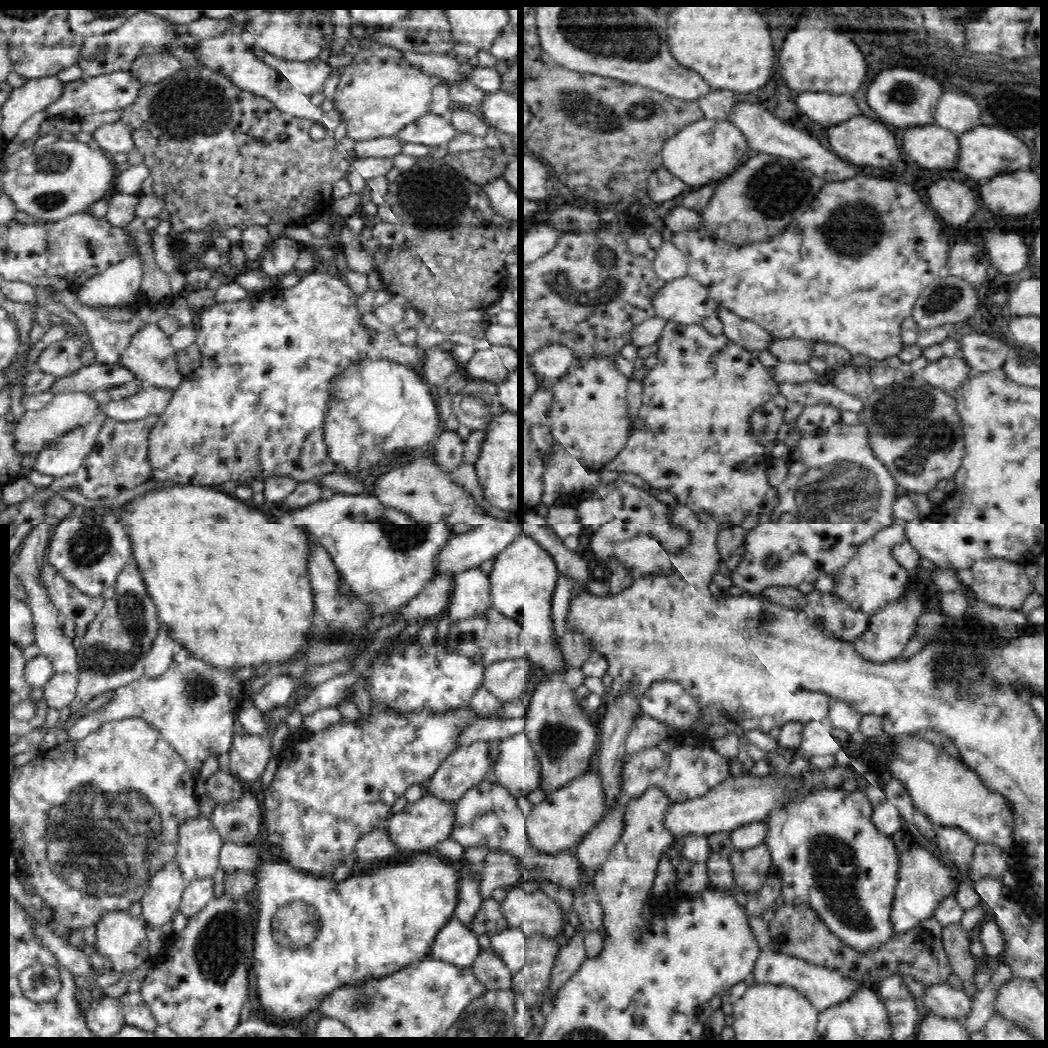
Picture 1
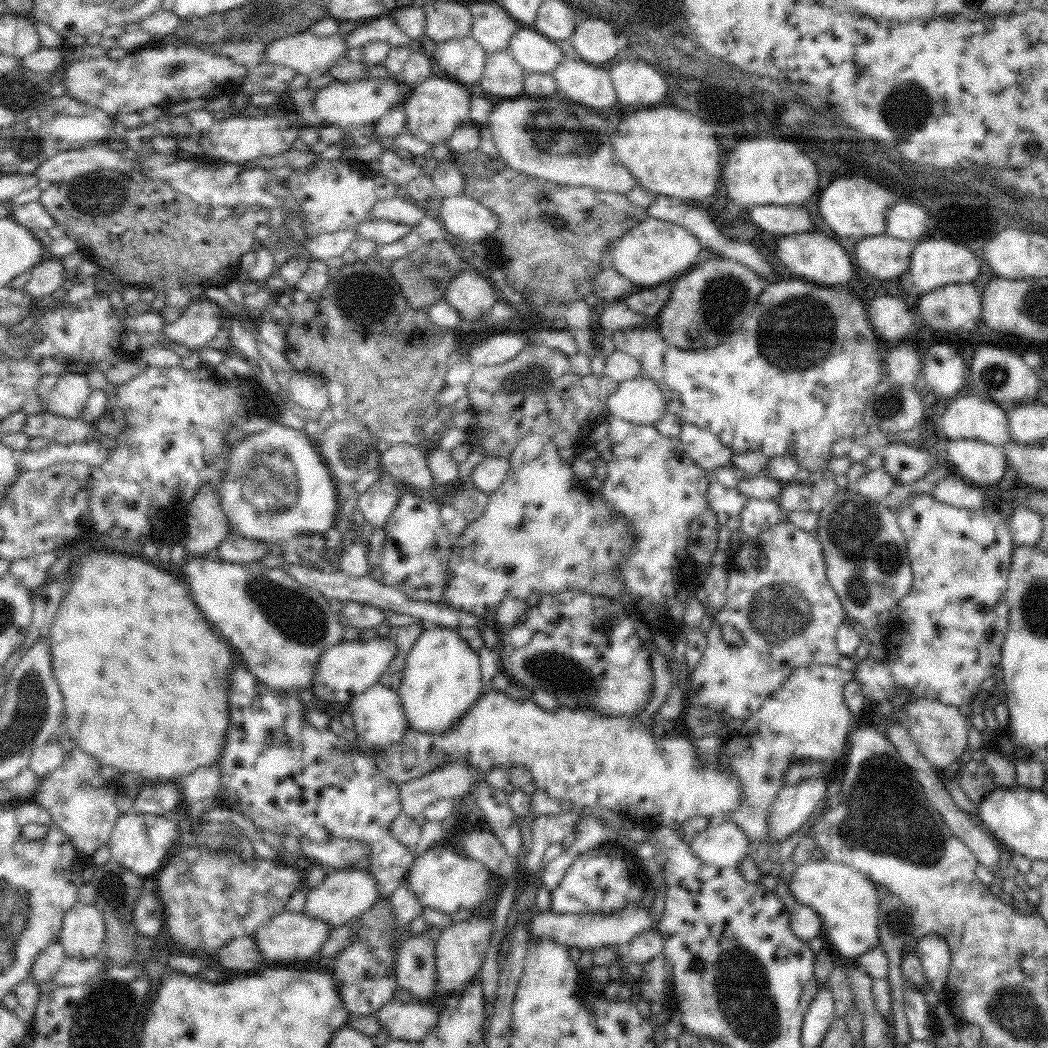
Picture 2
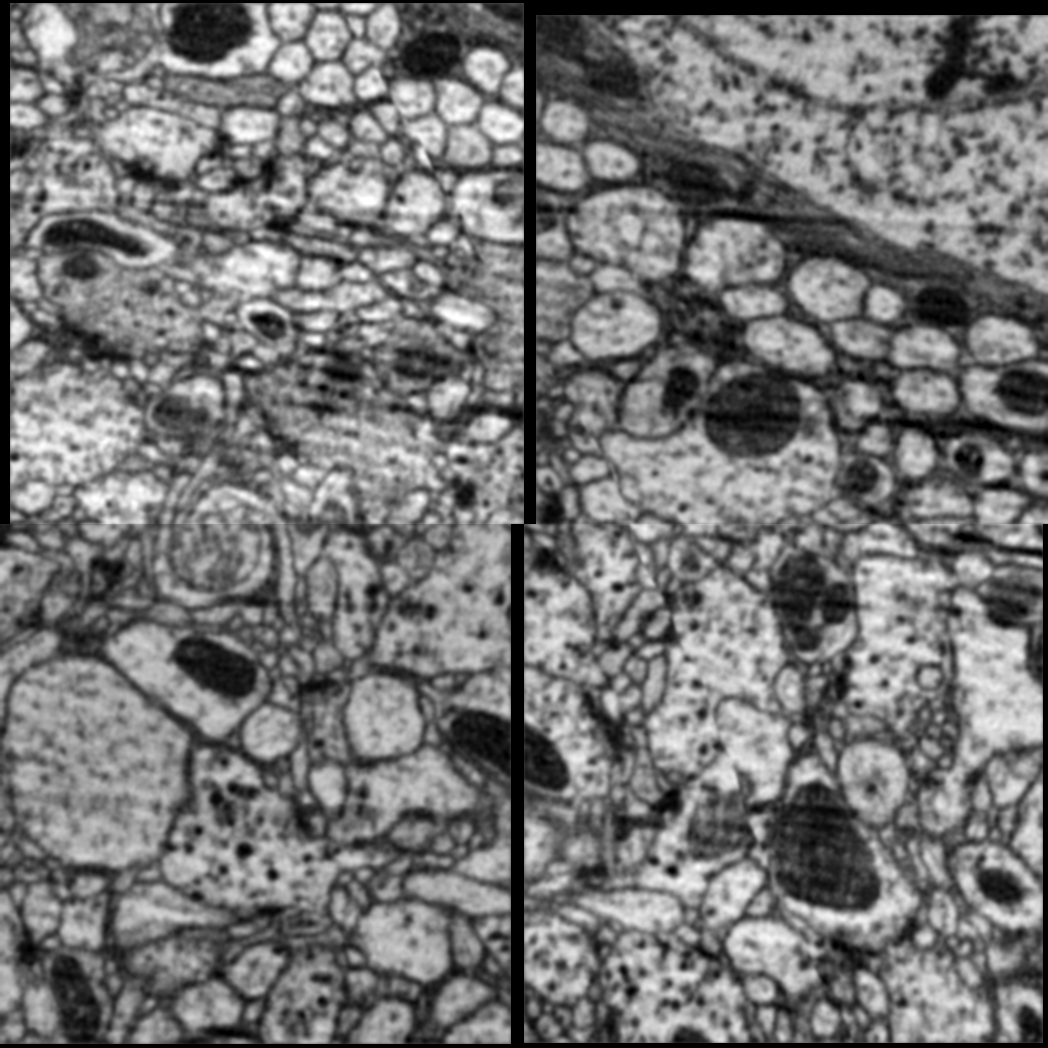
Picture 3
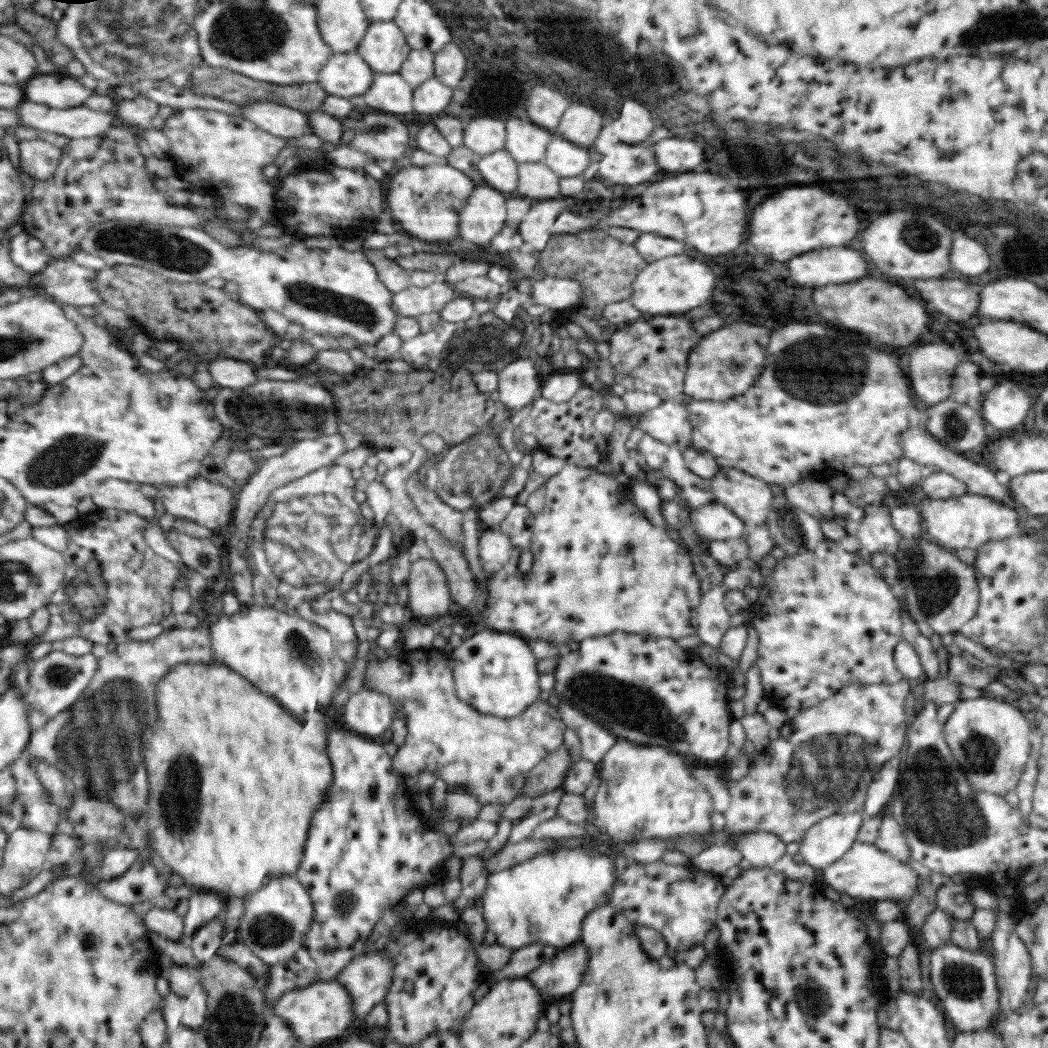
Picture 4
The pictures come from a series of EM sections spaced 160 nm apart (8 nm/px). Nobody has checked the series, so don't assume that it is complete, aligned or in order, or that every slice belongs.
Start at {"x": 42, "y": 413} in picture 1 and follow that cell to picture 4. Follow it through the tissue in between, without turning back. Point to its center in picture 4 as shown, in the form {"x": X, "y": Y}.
{"x": 17, "y": 579}

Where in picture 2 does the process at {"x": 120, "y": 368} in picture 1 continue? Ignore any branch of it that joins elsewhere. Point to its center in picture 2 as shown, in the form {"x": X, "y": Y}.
{"x": 46, "y": 425}

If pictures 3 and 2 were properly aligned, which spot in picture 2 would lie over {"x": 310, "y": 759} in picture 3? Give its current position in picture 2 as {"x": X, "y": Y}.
{"x": 374, "y": 710}

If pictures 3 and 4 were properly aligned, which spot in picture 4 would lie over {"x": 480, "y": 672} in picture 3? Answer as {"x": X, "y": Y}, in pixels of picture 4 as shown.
{"x": 587, "y": 618}

